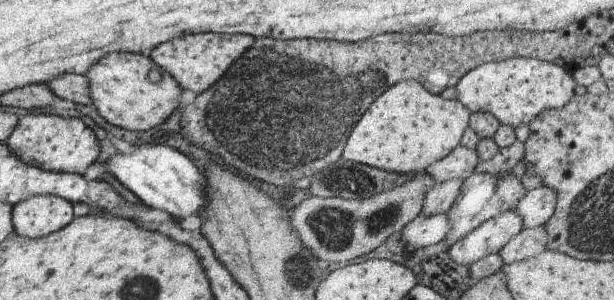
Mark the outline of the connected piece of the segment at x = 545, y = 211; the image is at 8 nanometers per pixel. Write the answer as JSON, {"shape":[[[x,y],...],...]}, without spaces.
{"shape":[[[541,185],[525,191],[512,210],[520,217],[522,228],[541,227],[552,216],[555,200],[555,192]]]}

